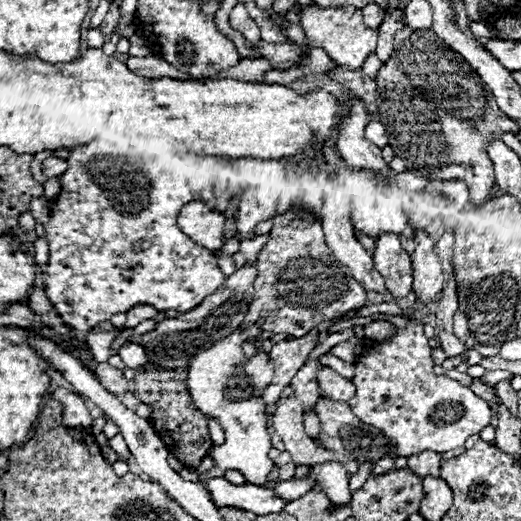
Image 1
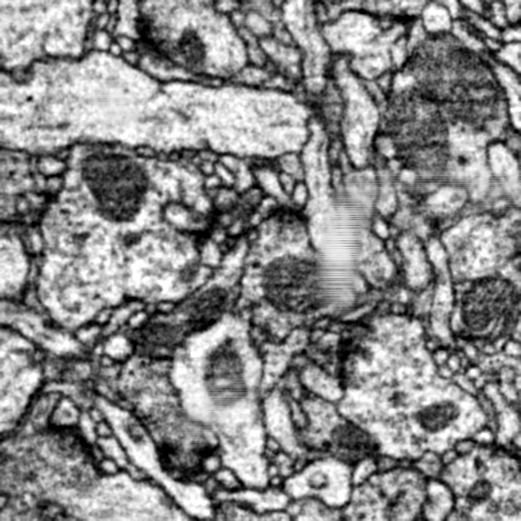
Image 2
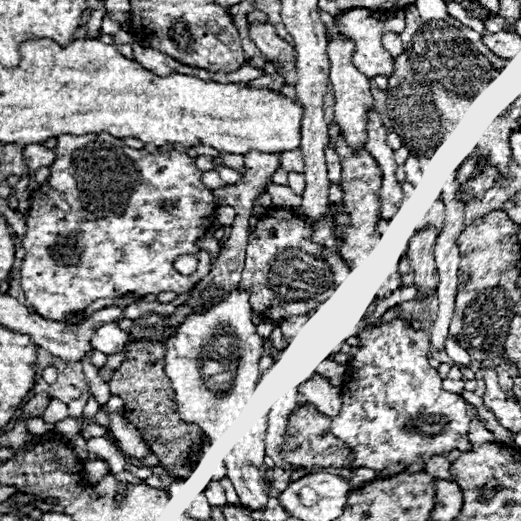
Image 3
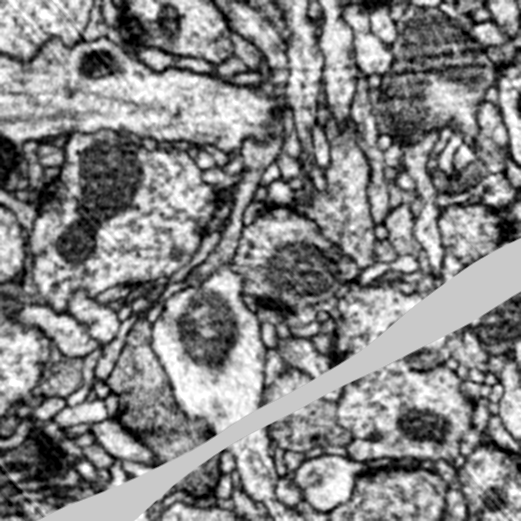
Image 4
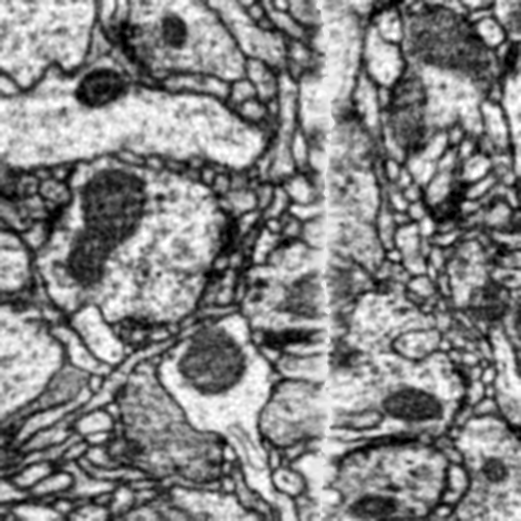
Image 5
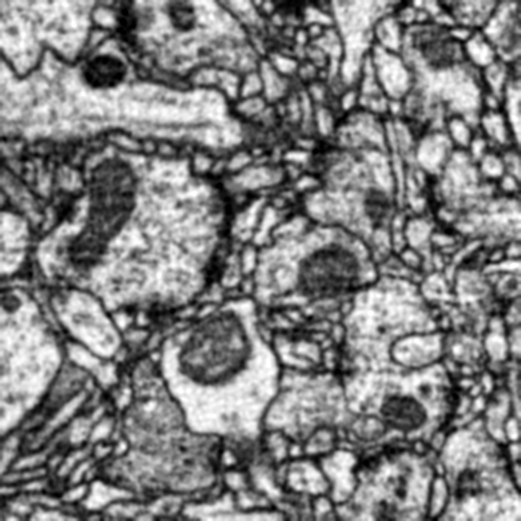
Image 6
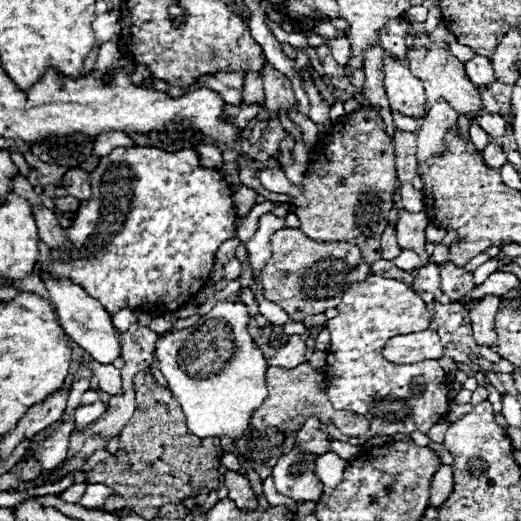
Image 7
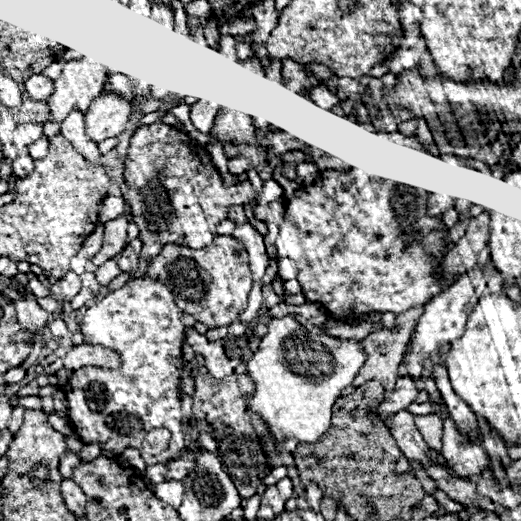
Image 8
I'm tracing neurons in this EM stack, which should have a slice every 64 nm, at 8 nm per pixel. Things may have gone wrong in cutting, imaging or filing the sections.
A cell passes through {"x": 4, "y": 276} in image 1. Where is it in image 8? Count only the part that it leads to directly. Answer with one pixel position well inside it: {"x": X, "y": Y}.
{"x": 514, "y": 246}

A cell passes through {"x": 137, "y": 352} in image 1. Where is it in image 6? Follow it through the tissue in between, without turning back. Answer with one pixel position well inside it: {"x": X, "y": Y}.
{"x": 82, "y": 315}

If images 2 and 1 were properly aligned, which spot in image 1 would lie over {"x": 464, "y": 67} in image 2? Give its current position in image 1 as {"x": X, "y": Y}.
{"x": 448, "y": 60}

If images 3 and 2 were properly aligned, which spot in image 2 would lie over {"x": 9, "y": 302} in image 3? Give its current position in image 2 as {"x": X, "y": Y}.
{"x": 23, "y": 308}

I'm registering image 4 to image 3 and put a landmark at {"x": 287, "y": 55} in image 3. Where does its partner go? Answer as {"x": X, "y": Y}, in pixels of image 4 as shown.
{"x": 277, "y": 45}

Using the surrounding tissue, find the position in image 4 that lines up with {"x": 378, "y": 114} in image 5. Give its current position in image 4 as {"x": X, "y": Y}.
{"x": 372, "y": 101}

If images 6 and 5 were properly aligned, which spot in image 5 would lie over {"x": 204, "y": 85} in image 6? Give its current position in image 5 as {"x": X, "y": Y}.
{"x": 198, "y": 93}

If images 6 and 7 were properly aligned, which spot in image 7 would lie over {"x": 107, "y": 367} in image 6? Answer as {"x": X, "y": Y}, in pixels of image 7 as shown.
{"x": 109, "y": 372}

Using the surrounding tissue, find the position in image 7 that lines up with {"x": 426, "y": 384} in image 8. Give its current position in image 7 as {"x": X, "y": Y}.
{"x": 91, "y": 375}

